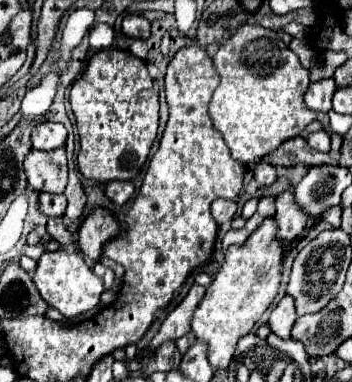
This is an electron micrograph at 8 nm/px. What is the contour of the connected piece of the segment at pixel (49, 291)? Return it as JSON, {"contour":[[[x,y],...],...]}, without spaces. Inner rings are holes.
{"contour":[[[73,250],[43,252],[43,256],[37,260],[37,270],[35,270],[33,282],[35,282],[41,298],[51,308],[57,308],[67,318],[93,310],[99,304],[99,296],[103,294],[103,280],[99,276],[95,276],[93,270],[85,264],[83,256]]]}

